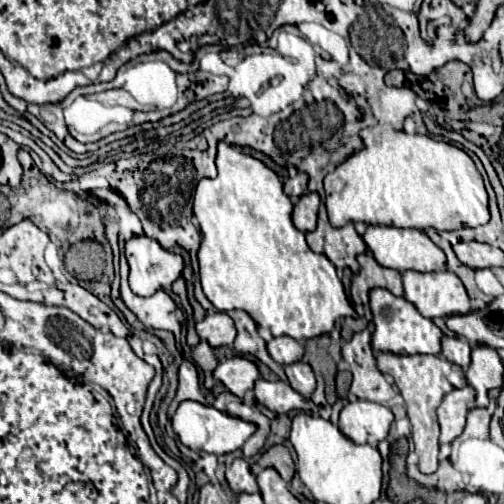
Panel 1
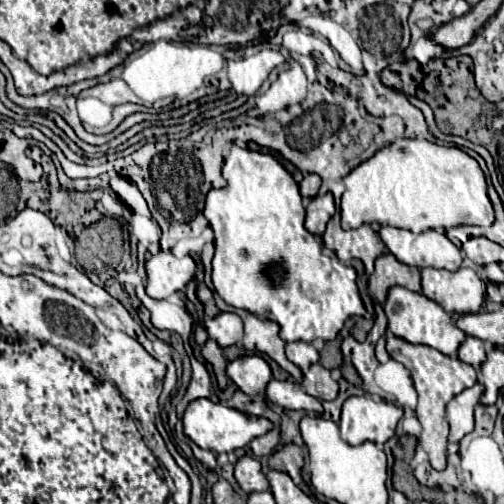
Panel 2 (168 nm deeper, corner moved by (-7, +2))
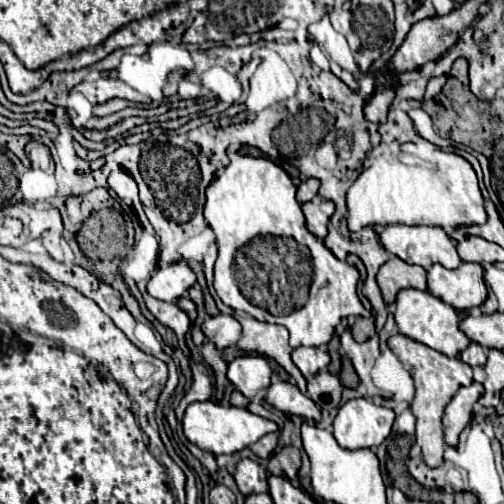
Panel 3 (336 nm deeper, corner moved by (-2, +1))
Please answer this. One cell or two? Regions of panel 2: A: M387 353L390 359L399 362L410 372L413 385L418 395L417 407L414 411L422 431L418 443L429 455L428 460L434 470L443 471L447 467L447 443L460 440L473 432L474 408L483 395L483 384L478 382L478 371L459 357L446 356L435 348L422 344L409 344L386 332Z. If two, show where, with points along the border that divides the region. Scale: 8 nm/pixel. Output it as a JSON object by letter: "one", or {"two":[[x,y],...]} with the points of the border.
{"A":{"two":[[477,380],[446,404],[444,417],[449,426],[446,435],[448,441]]}}

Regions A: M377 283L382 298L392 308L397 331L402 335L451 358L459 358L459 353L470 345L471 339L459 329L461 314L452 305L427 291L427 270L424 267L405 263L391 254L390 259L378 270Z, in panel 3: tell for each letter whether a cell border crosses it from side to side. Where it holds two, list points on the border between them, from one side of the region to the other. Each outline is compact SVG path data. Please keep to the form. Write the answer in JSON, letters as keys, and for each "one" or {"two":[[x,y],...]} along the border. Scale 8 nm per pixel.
{"A":{"two":[[426,290],[412,287],[402,288],[395,296],[393,307]]}}

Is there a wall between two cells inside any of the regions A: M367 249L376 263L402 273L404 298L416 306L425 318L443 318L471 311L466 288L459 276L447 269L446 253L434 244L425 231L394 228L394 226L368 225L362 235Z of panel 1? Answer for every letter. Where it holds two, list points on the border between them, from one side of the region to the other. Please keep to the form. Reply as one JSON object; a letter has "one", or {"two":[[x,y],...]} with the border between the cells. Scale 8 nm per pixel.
{"A":{"two":[[446,269],[427,272],[407,269],[402,273]]}}

